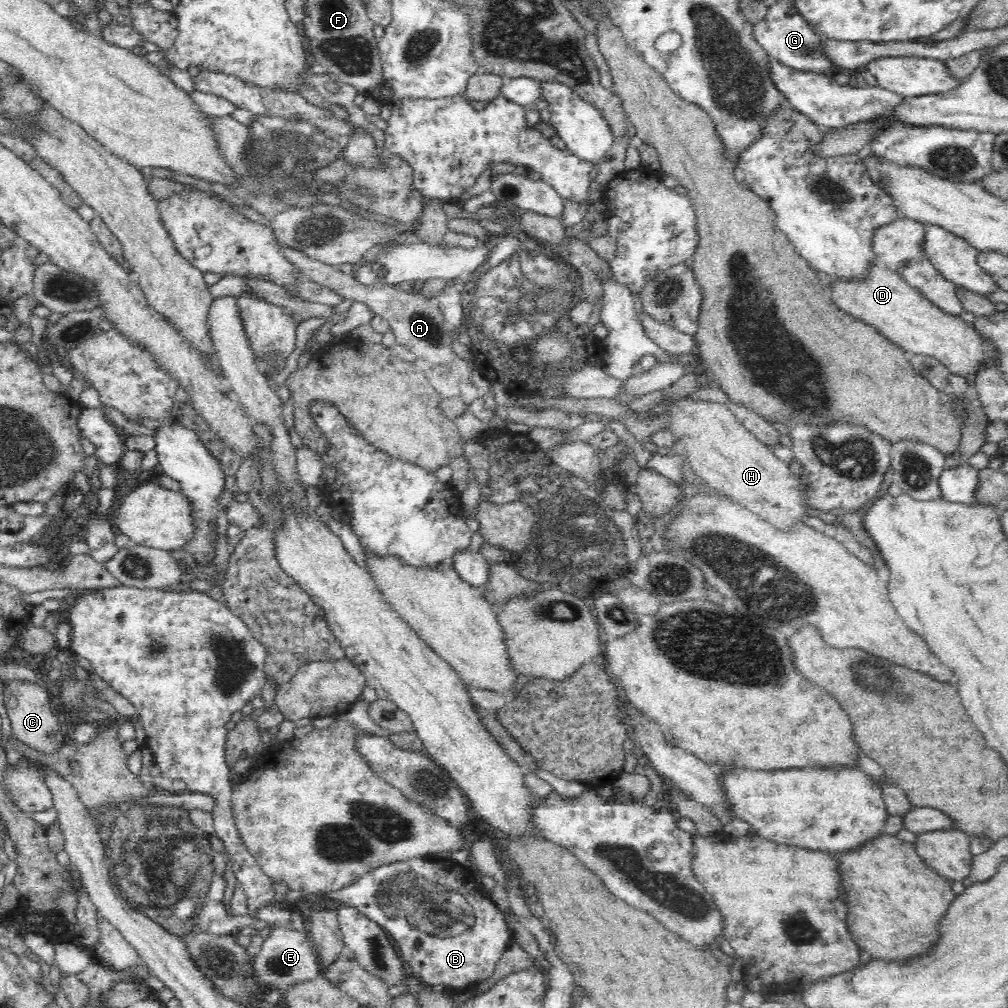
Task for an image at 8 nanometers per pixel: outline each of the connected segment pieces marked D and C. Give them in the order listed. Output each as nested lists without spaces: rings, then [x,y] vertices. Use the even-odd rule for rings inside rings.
[[[875,265],[870,268],[870,276],[864,282],[834,280],[831,299],[841,311],[870,324],[904,353],[926,355],[942,361],[954,377],[966,379],[991,365],[994,369],[1002,365],[1002,353],[993,340],[985,338],[974,324],[966,324],[960,315],[934,305],[893,270]]]
[[[10,680],[4,685],[3,704],[9,719],[13,736],[40,754],[56,754],[69,738],[60,730],[60,720],[50,708],[50,698],[46,690],[37,683],[26,680]]]

